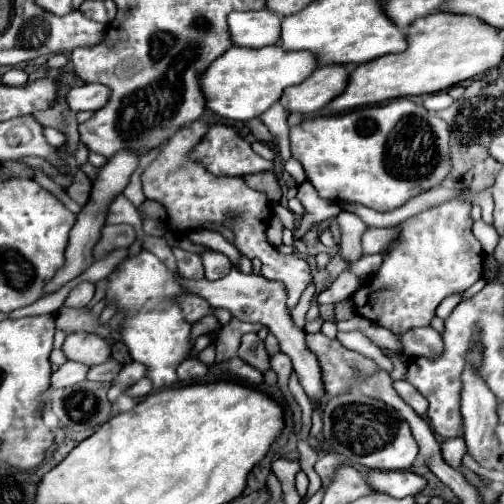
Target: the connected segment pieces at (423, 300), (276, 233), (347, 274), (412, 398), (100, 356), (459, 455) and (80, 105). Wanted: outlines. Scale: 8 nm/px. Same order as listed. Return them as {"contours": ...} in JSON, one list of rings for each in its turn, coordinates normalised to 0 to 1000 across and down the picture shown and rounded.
{"contours":[[[[899,395],[879,407],[855,411],[808,435],[804,442],[796,442],[792,482],[772,502],[764,502],[760,526],[752,530],[748,546],[696,589],[708,621],[744,637],[756,649],[768,649],[784,661],[800,661],[823,649],[851,645],[863,625],[867,605],[883,589],[931,573],[958,546],[958,490],[935,462],[938,438],[931,431],[931,419],[935,419],[935,403],[919,395]]],[[[542,427],[538,442],[534,442],[534,454],[530,454],[530,470],[534,470],[534,482],[538,482],[538,486],[546,486],[546,490],[562,486],[562,482],[558,482],[558,458],[562,458],[562,442],[554,438],[550,427]]],[[[681,538],[653,573],[645,573],[637,585],[629,585],[629,601],[673,601],[681,593],[692,593],[704,573],[712,573],[720,558],[700,546],[696,538]]],[[[780,756],[780,772],[792,780],[792,788],[812,804],[819,808],[819,815],[831,823],[831,827],[847,827],[847,792],[808,756]]],[[[141,661],[125,681],[125,696],[133,712],[161,716],[181,724],[196,724],[220,712],[220,681],[188,661]]],[[[907,867],[907,871],[887,871],[887,875],[879,875],[875,887],[879,887],[879,907],[887,911],[887,919],[891,919],[895,927],[911,931],[911,927],[915,927],[915,911],[919,911],[919,903],[927,899],[923,871],[915,871],[915,867]]],[[[169,165],[161,173],[141,173],[133,188],[133,204],[149,224],[153,220],[192,220],[216,200],[216,188],[220,181],[212,169]]]]}

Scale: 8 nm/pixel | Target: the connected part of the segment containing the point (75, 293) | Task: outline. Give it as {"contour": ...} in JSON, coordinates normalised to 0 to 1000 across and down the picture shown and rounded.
{"contour":[[[165,558],[165,562],[157,562],[153,569],[141,573],[129,605],[137,605],[137,609],[169,609],[185,593],[185,585],[188,585],[188,562]]]}

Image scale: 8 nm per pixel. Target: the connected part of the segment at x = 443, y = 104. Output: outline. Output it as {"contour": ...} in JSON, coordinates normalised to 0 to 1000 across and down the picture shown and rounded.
{"contour":[[[863,185],[863,188],[851,188],[839,208],[851,220],[875,220],[875,216],[887,216],[895,204],[899,204],[895,188],[887,188],[887,185]]]}

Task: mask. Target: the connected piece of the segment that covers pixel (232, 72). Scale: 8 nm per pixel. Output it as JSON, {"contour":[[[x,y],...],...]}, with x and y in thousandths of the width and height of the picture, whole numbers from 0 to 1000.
{"contour":[[[534,89],[522,97],[458,93],[399,153],[399,177],[411,192],[411,216],[446,236],[490,240],[526,224],[542,204],[550,204],[562,181],[577,169],[605,161],[633,121],[617,101],[565,101],[554,89]]]}

